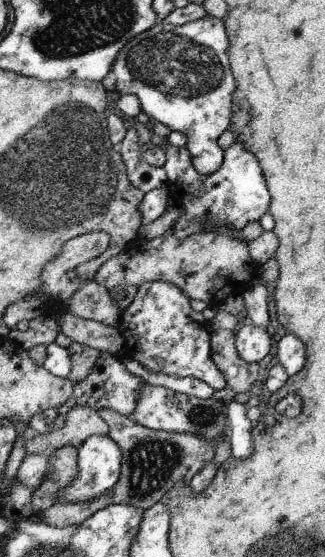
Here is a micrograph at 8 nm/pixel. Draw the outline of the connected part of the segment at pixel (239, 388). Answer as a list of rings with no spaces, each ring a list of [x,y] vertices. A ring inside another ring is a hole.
[[[211,324],[211,358],[225,375],[227,386],[236,394],[246,394],[254,387],[260,366],[250,364],[238,356],[236,334],[231,330],[216,329]]]

